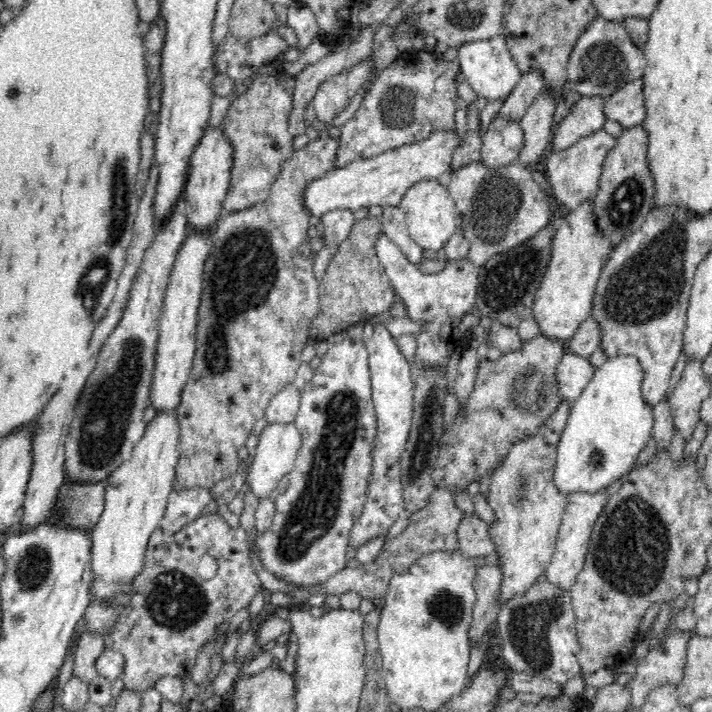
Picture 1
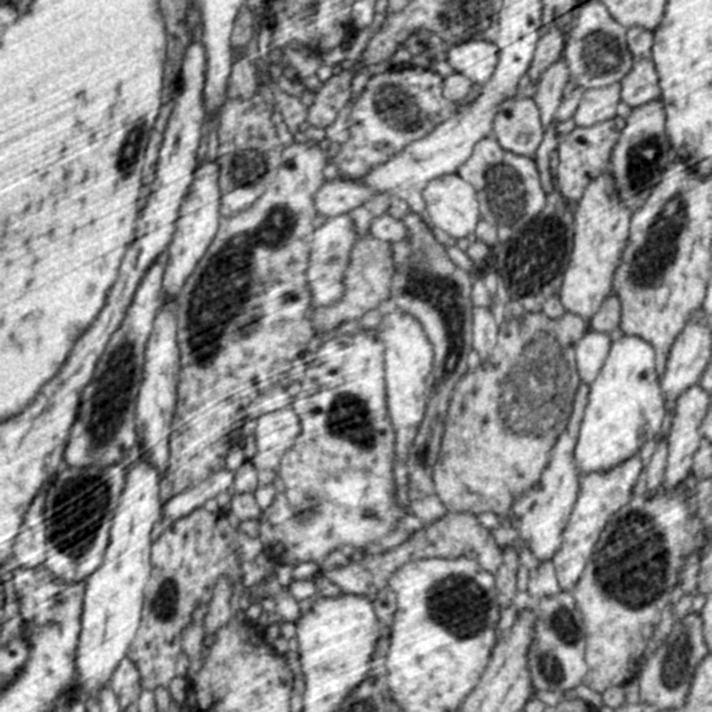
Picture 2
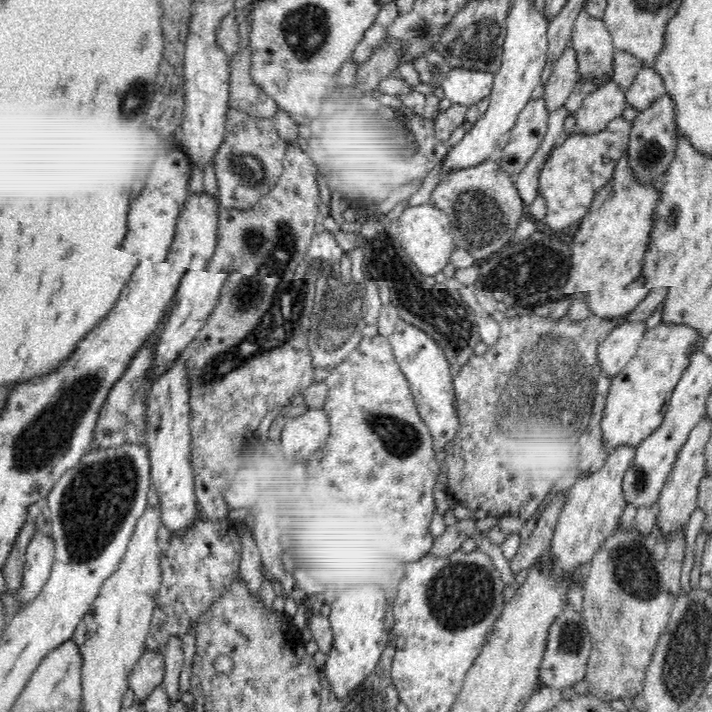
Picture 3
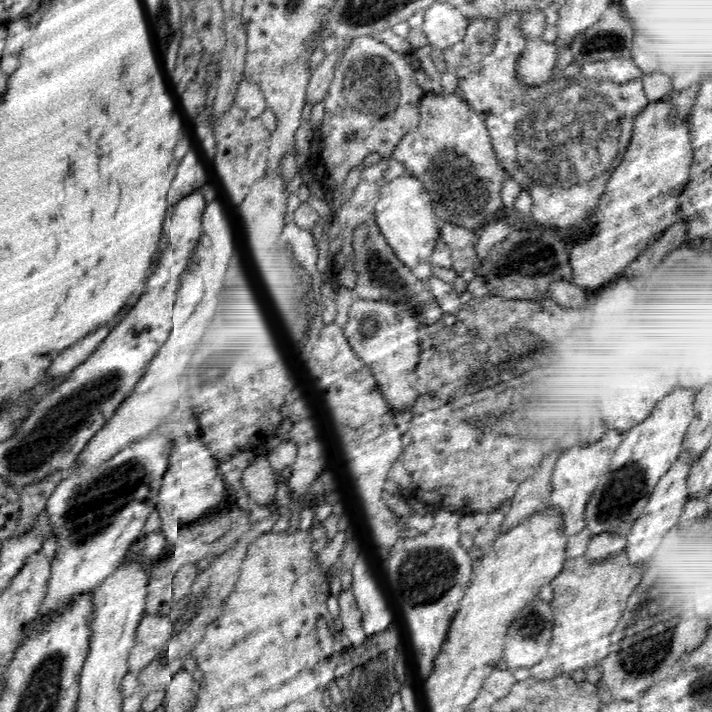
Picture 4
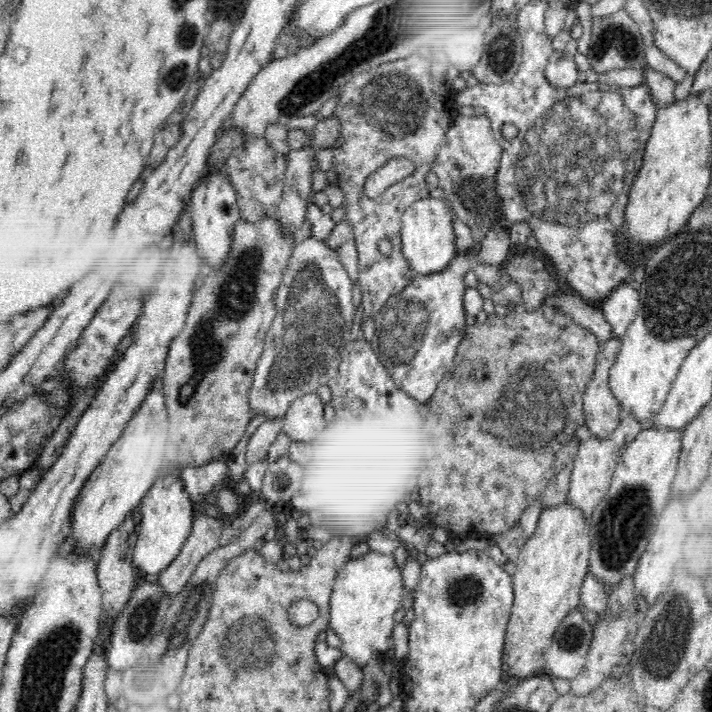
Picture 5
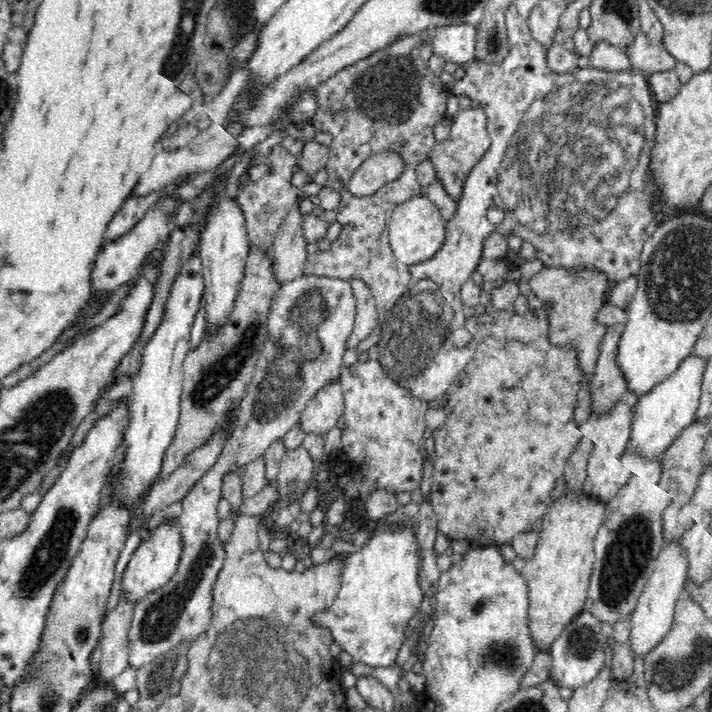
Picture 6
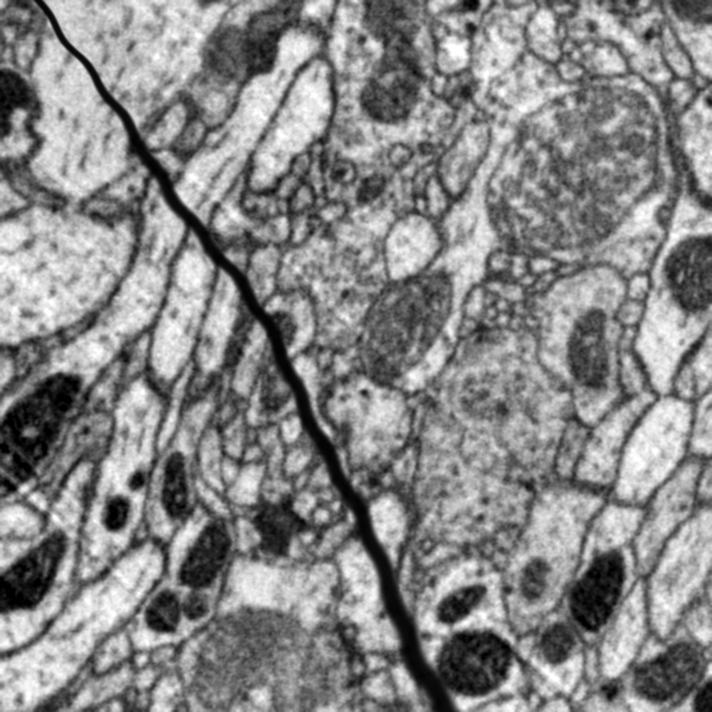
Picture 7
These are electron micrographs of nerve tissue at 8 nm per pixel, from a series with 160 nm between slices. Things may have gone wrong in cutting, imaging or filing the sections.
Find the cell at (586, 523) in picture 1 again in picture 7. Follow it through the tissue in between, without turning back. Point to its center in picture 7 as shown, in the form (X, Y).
(599, 465)

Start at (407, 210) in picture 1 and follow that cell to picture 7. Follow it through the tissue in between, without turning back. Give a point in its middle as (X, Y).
(411, 246)

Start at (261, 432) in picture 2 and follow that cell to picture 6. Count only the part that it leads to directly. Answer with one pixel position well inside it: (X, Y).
(322, 412)

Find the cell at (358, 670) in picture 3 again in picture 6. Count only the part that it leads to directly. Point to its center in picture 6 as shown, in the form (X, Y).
(380, 592)

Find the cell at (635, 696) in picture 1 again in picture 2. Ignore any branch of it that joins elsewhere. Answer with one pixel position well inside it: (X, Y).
(666, 679)

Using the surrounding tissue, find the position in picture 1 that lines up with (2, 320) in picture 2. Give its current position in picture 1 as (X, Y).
(4, 319)

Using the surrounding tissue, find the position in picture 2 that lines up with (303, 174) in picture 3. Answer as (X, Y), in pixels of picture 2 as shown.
(303, 169)

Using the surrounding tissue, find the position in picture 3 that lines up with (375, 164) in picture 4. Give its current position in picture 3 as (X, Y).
(396, 197)

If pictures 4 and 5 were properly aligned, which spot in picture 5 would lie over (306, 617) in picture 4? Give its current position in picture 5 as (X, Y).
(278, 655)

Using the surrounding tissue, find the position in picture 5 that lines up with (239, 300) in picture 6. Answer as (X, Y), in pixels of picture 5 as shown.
(231, 293)

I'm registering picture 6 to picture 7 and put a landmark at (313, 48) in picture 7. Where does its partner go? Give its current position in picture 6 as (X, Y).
(311, 38)

